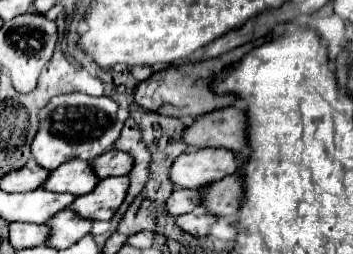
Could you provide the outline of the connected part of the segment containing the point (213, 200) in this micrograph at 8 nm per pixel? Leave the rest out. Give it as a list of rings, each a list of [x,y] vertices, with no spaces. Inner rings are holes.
[[[237,175],[223,177],[221,181],[199,187],[197,191],[205,193],[205,205],[201,205],[205,213],[213,217],[235,219],[241,201],[241,179]]]

